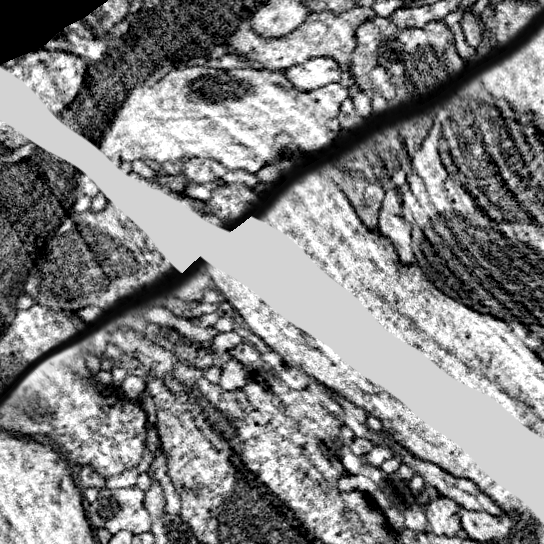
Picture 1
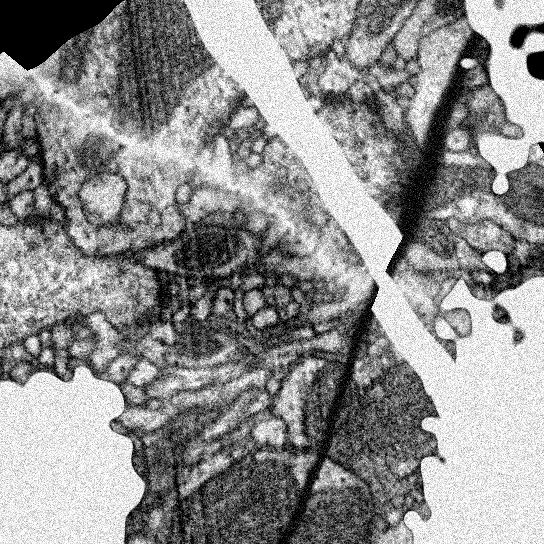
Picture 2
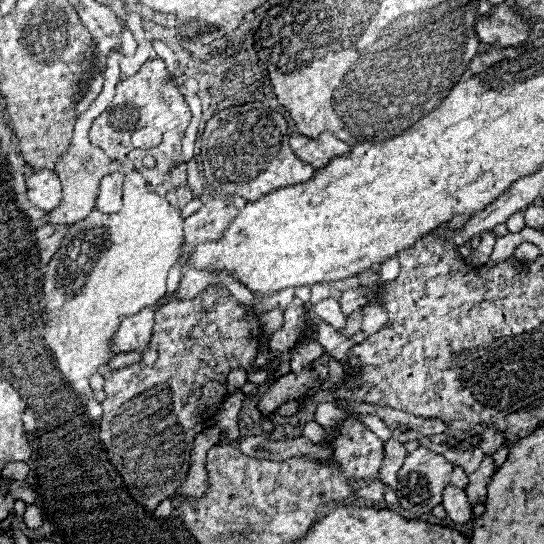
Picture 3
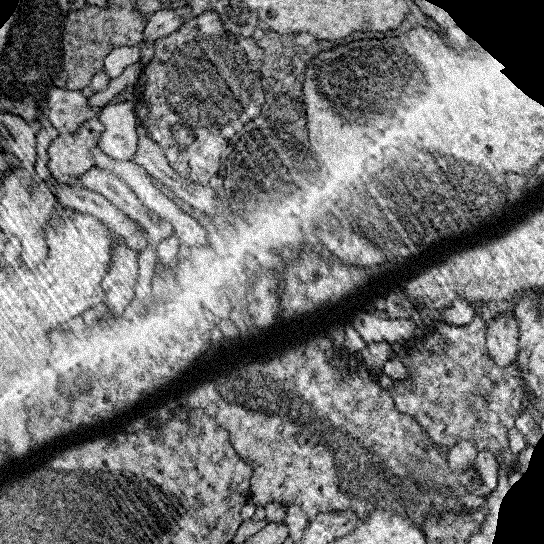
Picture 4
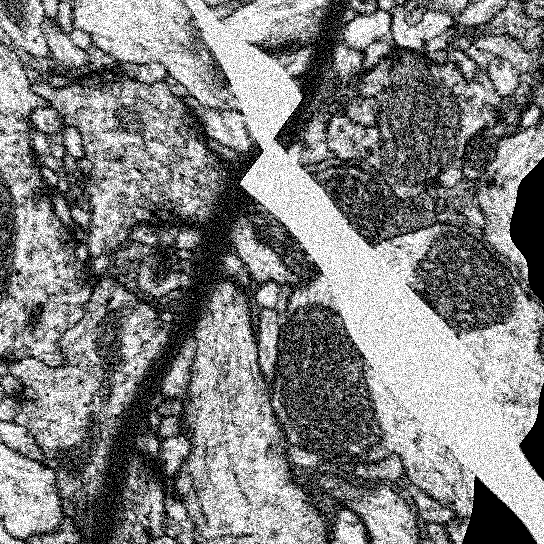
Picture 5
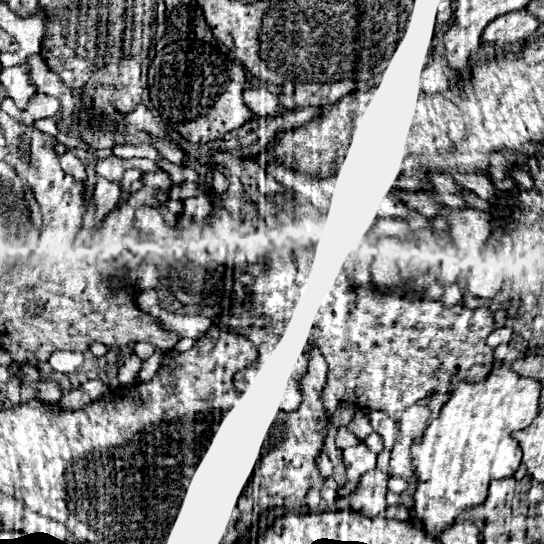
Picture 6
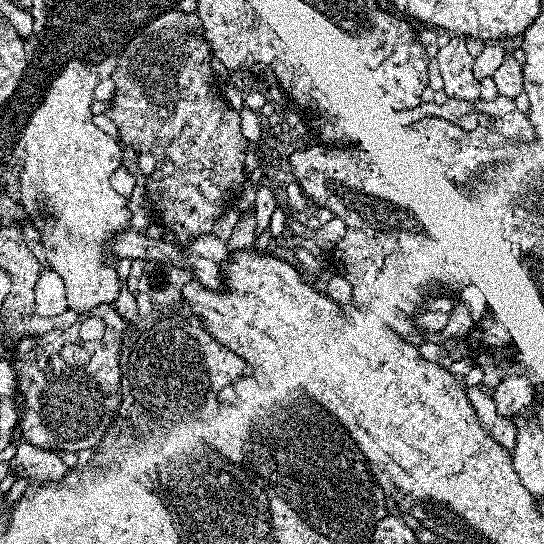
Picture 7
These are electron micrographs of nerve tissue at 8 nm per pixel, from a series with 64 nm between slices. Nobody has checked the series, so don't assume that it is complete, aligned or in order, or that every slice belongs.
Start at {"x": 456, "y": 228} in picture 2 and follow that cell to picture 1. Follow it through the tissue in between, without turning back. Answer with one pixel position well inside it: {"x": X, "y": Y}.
{"x": 324, "y": 34}

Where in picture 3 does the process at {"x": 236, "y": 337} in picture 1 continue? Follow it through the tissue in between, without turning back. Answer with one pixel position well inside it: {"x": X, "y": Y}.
{"x": 327, "y": 309}

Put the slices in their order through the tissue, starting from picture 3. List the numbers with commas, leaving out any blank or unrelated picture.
3, 1, 7, 4, 5, 6, 2

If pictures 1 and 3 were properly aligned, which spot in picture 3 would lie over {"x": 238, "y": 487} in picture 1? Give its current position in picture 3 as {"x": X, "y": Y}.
{"x": 456, "y": 366}

